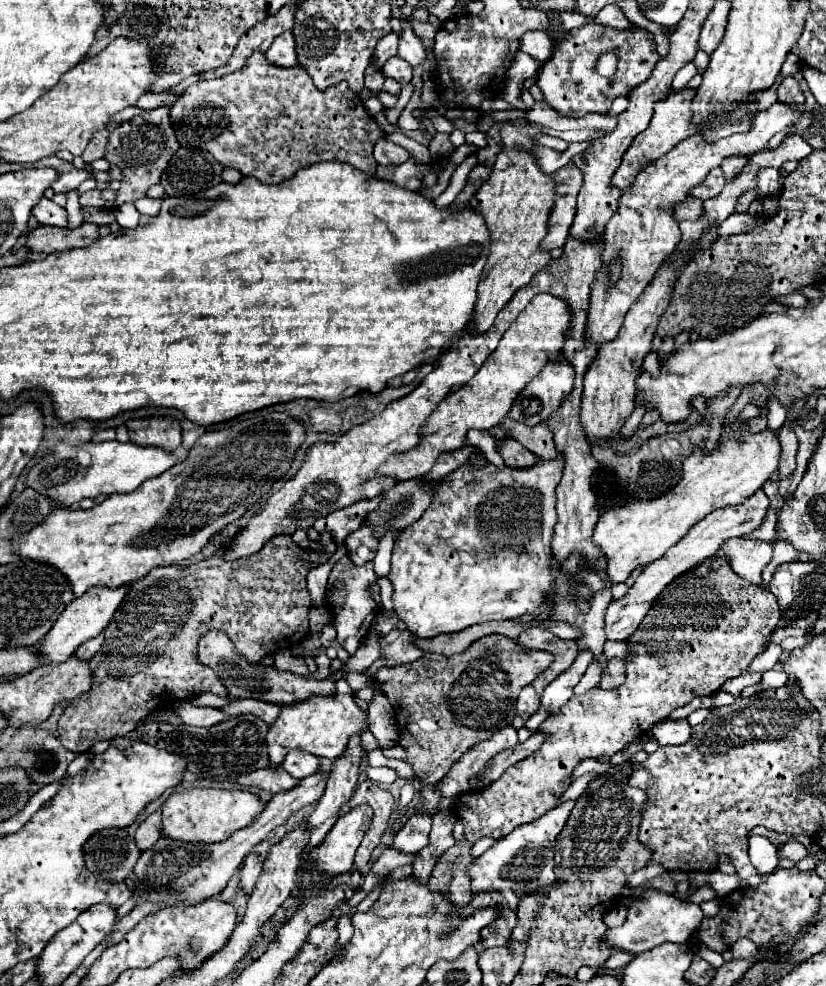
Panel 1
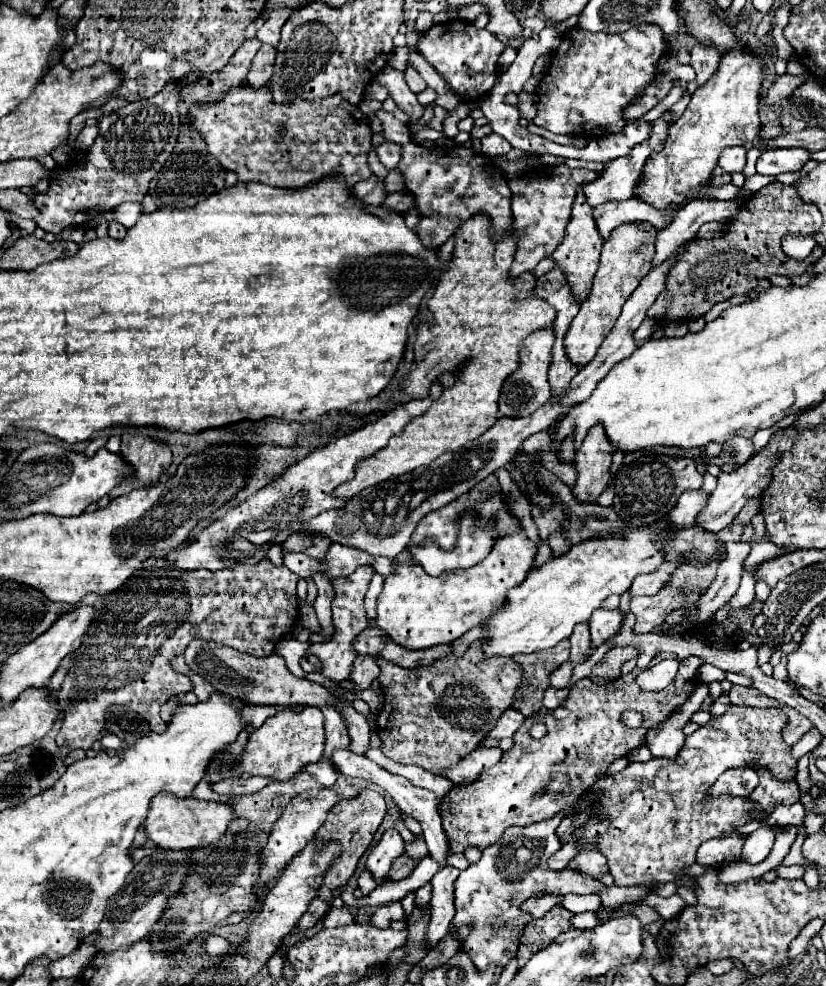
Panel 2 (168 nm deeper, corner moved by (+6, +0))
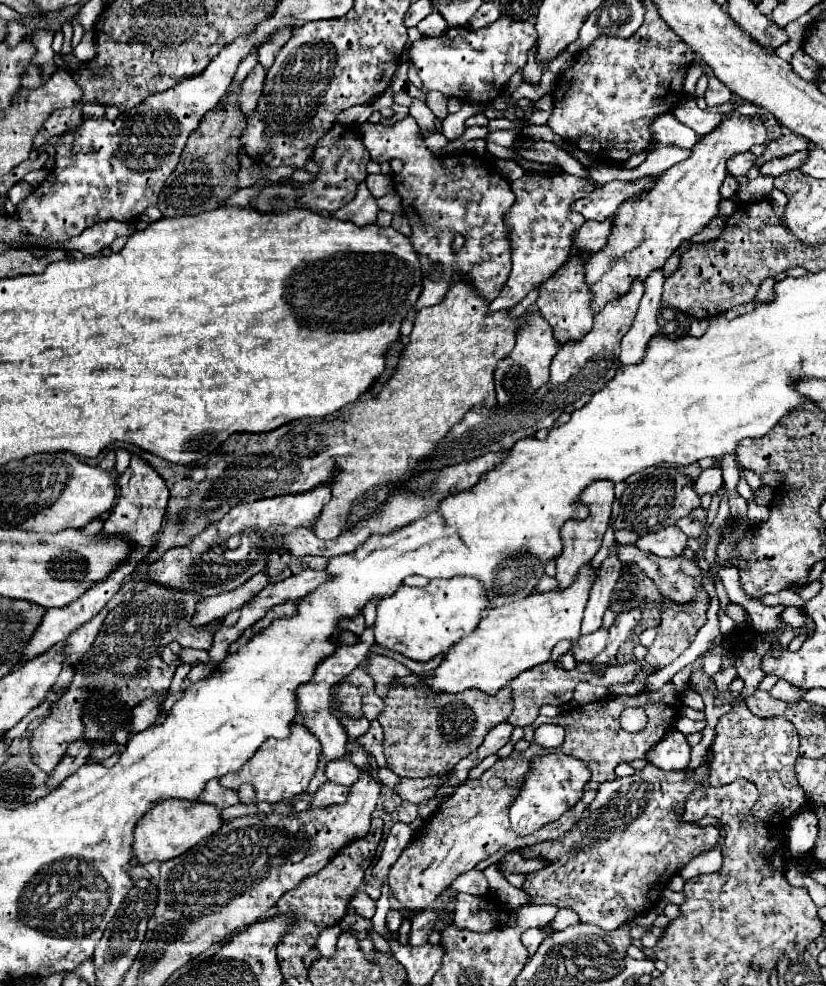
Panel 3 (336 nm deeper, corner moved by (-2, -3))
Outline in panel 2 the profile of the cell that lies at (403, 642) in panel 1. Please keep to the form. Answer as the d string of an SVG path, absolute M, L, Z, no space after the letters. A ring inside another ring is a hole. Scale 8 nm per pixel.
M358 654L354 660L354 670L350 674L350 680L358 686L358 690L364 690L370 686L372 680L378 678L380 674L380 664L378 664L378 656L370 656L370 654Z

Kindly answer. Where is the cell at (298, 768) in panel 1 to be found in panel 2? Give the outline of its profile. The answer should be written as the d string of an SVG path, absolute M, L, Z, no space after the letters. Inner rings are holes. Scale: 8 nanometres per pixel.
M324 758L318 762L312 762L308 766L304 766L304 772L308 772L310 776L314 776L314 780L318 780L322 786L332 786L338 780L338 772L336 768L332 768L330 762L326 762Z

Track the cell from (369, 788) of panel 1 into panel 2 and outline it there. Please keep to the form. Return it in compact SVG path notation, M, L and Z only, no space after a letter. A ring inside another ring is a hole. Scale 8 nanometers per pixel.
M370 789L361 790L354 798L340 800L340 802L336 802L336 806L332 806L332 810L328 810L326 822L324 822L322 828L318 830L316 838L318 838L318 842L324 842L326 838L328 838L328 840L340 840L340 842L342 842L342 854L336 858L336 862L332 862L330 870L328 870L326 876L324 876L324 884L320 886L316 898L310 902L310 906L308 906L308 910L304 912L304 916L300 918L298 926L300 926L302 930L314 926L314 924L330 910L330 900L334 898L334 892L336 892L340 886L344 886L346 880L354 874L358 860L360 860L362 854L368 850L368 846L370 846L370 842L372 842L372 838L374 838L378 826L382 824L384 816L386 816L386 802L384 802L382 794L378 794L378 792Z

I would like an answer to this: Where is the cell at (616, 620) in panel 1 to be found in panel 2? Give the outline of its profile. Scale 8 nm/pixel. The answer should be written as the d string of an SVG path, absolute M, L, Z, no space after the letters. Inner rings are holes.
M596 608L592 612L592 618L590 618L590 634L592 634L592 648L600 646L606 638L614 636L620 626L622 626L622 610L616 608L616 610L604 610L604 608Z

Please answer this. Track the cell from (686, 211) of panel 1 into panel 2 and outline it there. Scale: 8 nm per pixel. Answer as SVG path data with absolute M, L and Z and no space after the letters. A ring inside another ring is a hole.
M632 196L624 202L606 202L604 206L594 208L594 218L600 236L606 240L610 232L626 222L650 222L656 230L662 230L664 226L670 226L674 220L674 214L680 210L678 204L666 206L664 210L658 210L654 206L648 206L638 196Z

